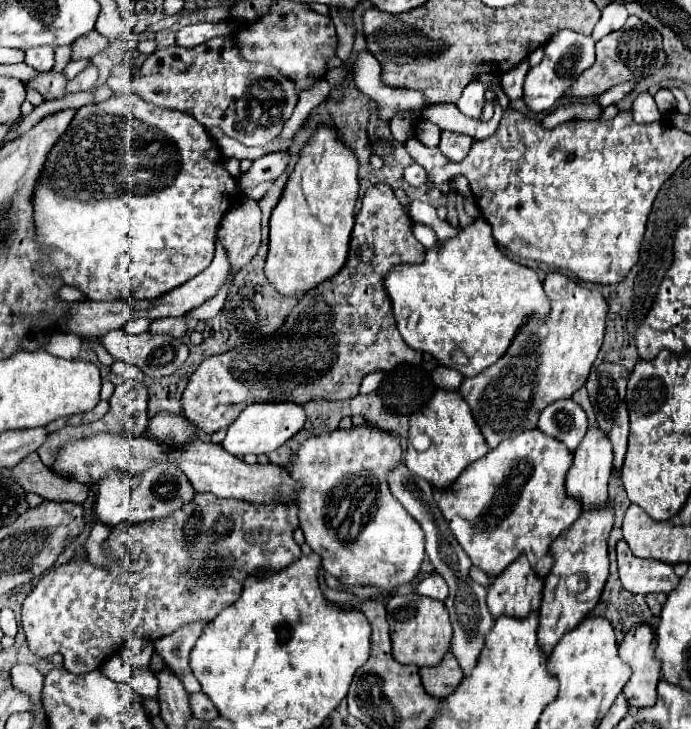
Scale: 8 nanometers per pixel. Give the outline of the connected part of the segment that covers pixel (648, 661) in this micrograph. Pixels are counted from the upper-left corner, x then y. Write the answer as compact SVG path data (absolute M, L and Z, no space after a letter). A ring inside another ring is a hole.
M648 624L630 628L618 654L632 668L632 678L624 686L624 696L632 710L652 708L656 704L656 684L660 680L660 664L654 660L654 630Z

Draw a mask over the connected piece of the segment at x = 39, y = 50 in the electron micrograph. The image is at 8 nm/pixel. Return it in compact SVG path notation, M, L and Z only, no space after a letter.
M50 46L28 48L24 62L26 62L28 66L32 66L34 70L48 72L48 70L52 70L52 66L54 66L54 48L50 48Z

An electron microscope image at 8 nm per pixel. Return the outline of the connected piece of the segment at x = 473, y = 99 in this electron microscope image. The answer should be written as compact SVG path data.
M474 80L470 82L464 92L462 92L462 98L456 102L458 110L468 116L468 118L474 118L474 120L482 120L482 110L486 106L486 92L490 92L490 84L486 82L480 82L480 80Z

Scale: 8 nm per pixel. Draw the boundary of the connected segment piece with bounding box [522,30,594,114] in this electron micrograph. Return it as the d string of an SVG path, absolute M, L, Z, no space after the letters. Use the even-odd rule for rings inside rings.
M560 30L550 38L550 42L544 44L544 54L544 60L538 66L530 68L524 80L522 100L534 114L546 112L566 92L566 88L572 86L576 76L594 64L594 40L574 34L570 30Z

